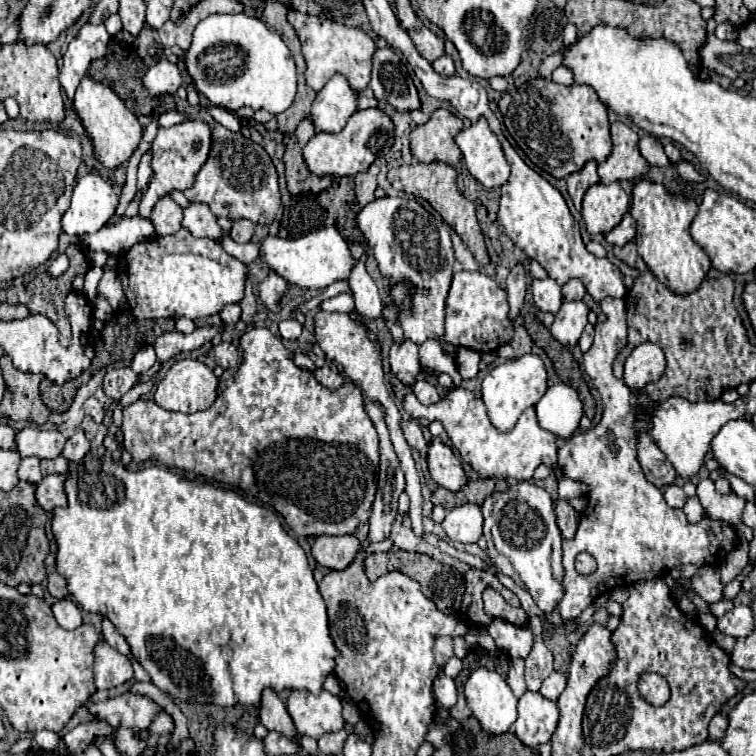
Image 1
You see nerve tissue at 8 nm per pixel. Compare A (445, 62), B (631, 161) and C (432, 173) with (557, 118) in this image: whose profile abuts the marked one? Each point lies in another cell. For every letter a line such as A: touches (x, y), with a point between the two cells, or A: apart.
A: apart
B: touches (611, 143)
C: apart

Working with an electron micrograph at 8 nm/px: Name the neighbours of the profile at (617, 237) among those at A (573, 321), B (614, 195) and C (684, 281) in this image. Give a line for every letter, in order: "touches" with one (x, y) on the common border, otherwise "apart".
A: apart
B: touches (618, 223)
C: touches (636, 223)

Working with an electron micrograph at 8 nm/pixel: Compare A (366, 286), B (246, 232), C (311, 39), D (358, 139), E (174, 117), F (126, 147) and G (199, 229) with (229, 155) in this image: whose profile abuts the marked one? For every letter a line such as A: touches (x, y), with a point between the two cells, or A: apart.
A: apart
B: touches (246, 219)
C: apart
D: apart
E: apart
F: apart
G: touches (207, 205)

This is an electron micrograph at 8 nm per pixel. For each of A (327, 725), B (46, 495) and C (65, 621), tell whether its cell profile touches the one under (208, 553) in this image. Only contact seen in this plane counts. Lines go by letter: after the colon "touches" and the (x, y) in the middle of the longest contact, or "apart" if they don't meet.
A: touches (308, 690)
B: touches (65, 495)
C: touches (76, 602)

